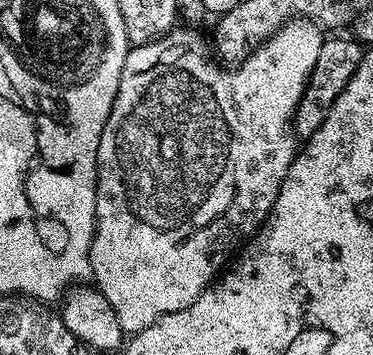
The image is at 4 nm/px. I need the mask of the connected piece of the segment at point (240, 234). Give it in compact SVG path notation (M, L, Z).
M291 17L237 65L219 65L208 50L207 40L205 43L198 31L200 30L190 25L178 25L150 43L139 47L131 46L120 73L116 101L112 101L112 113L108 113L104 133L100 133L100 149L96 153L96 221L90 246L90 273L93 286L104 293L104 297L108 297L108 305L112 305L116 312L116 321L120 321L122 330L126 333L143 331L168 313L188 309L188 305L192 305L192 301L196 301L201 291L211 286L227 266L226 250L230 246L234 246L234 249L241 248L254 238L259 227L265 223L296 154L296 136L292 130L294 115L324 42L323 28L313 19Z

